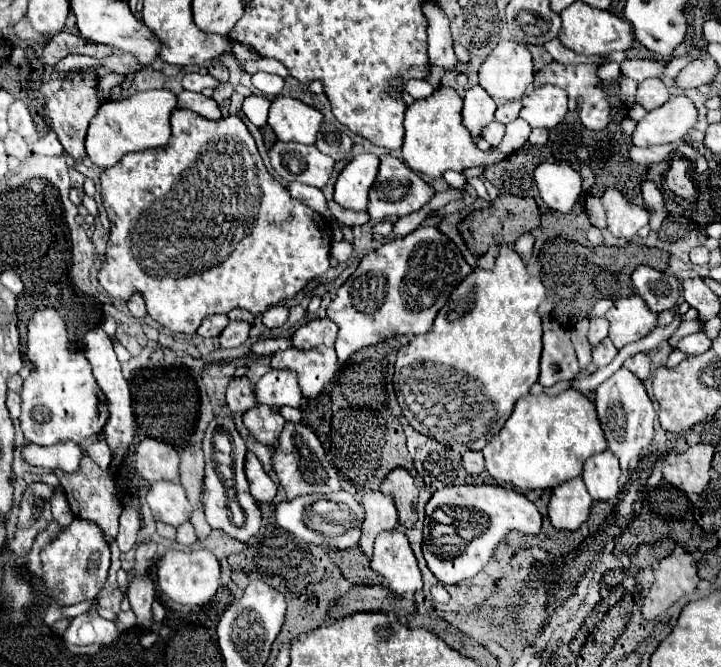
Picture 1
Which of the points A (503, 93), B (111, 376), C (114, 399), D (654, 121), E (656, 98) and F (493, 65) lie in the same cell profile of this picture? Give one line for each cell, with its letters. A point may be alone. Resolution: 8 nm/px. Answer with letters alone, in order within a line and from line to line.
A F
B C
D
E

